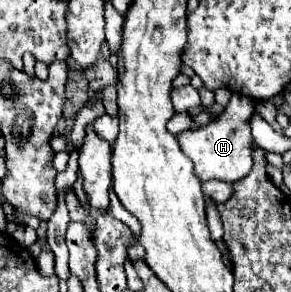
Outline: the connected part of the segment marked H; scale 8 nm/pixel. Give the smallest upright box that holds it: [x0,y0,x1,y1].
[177,94,253,184]

